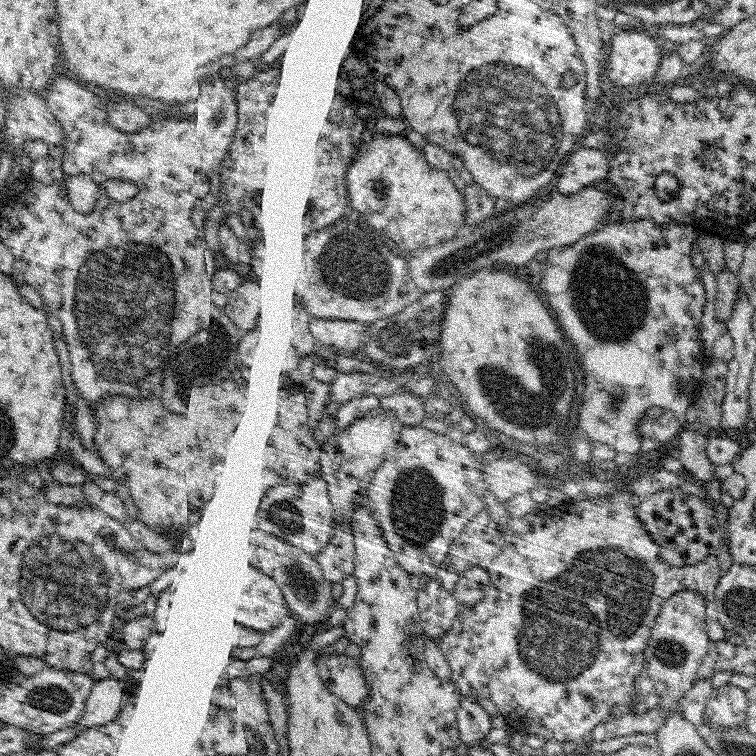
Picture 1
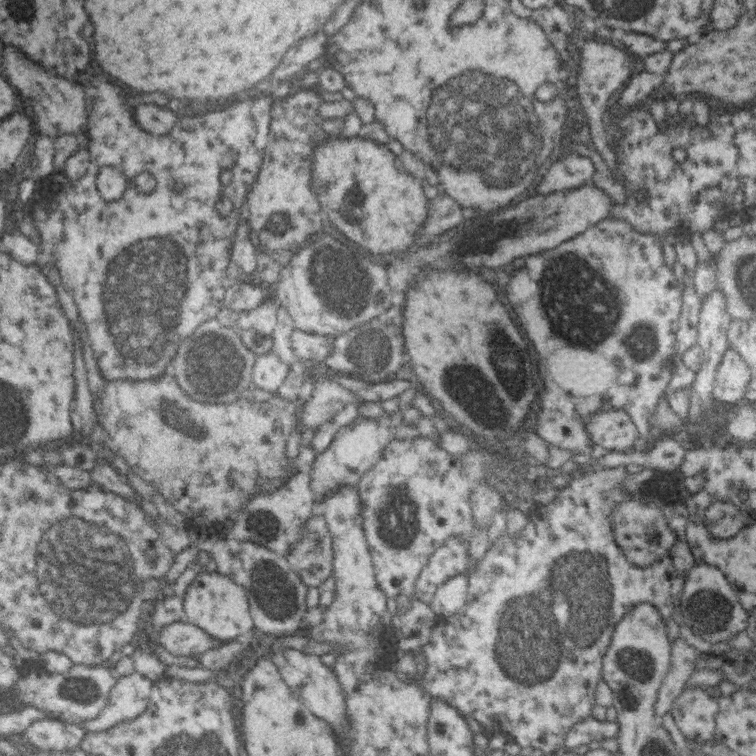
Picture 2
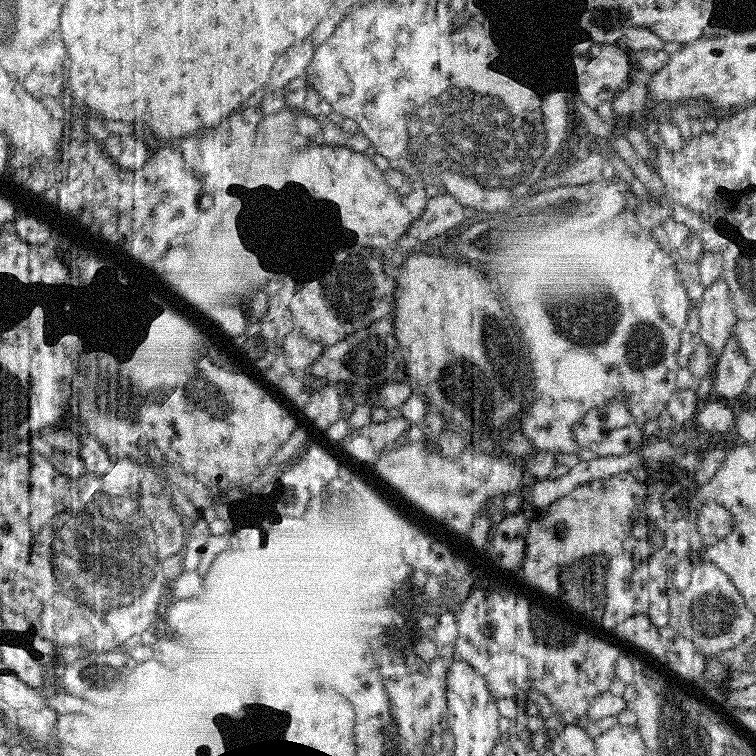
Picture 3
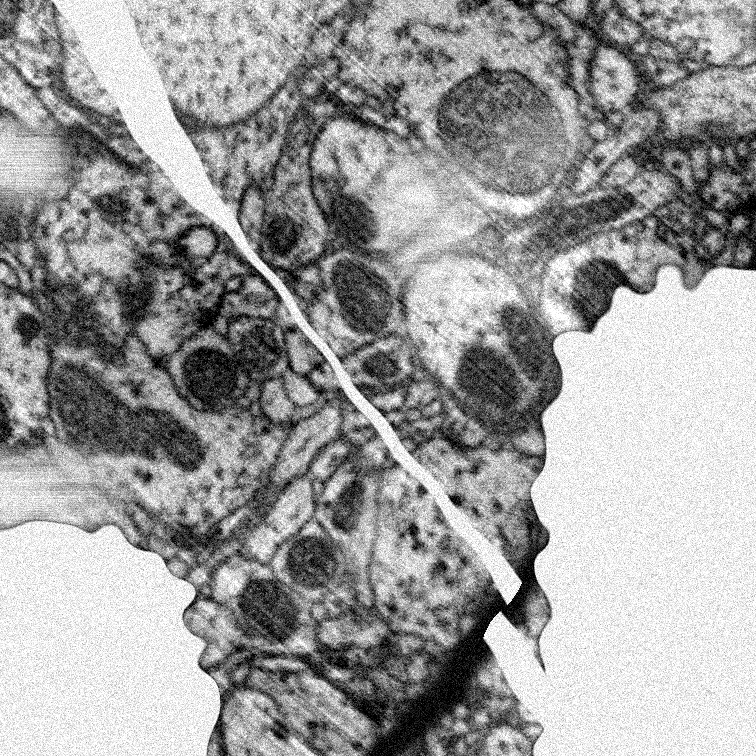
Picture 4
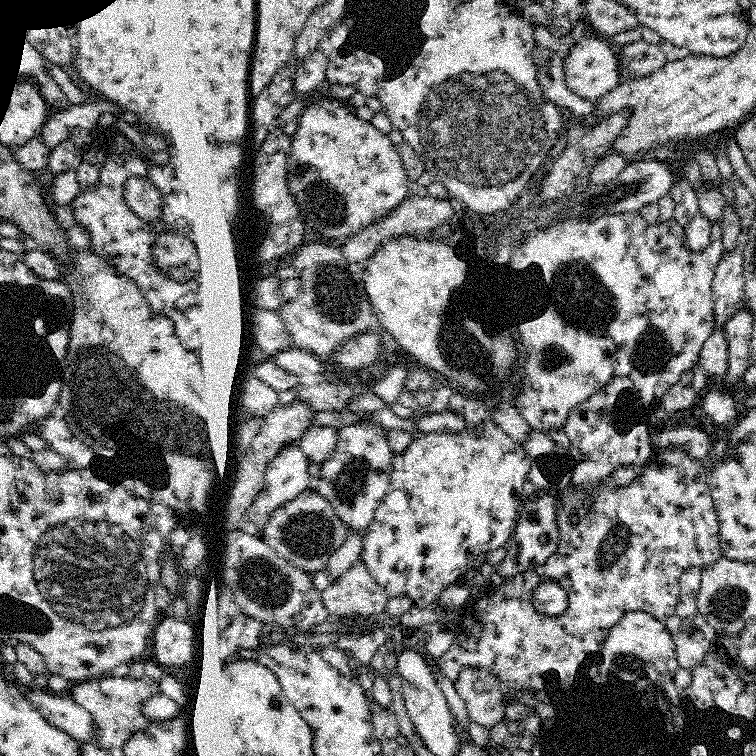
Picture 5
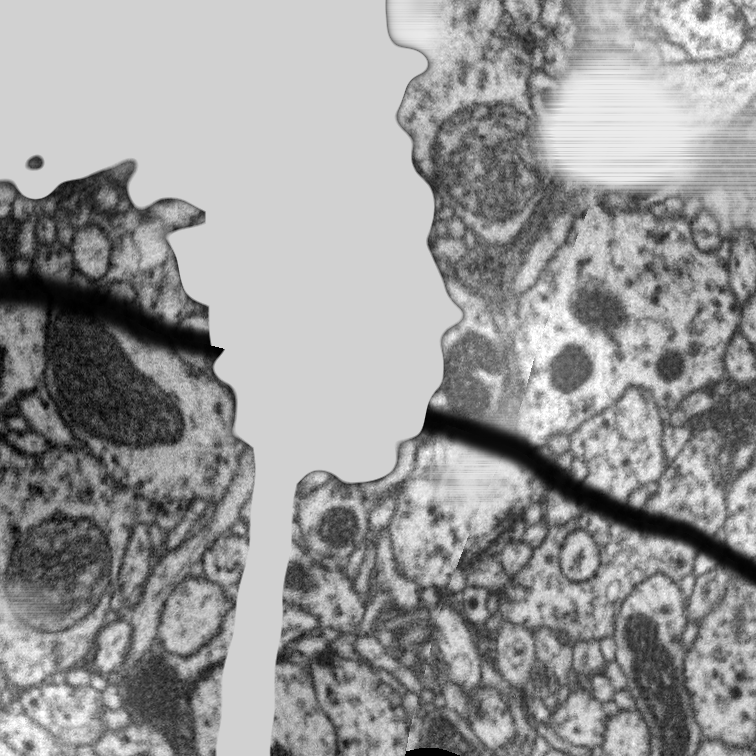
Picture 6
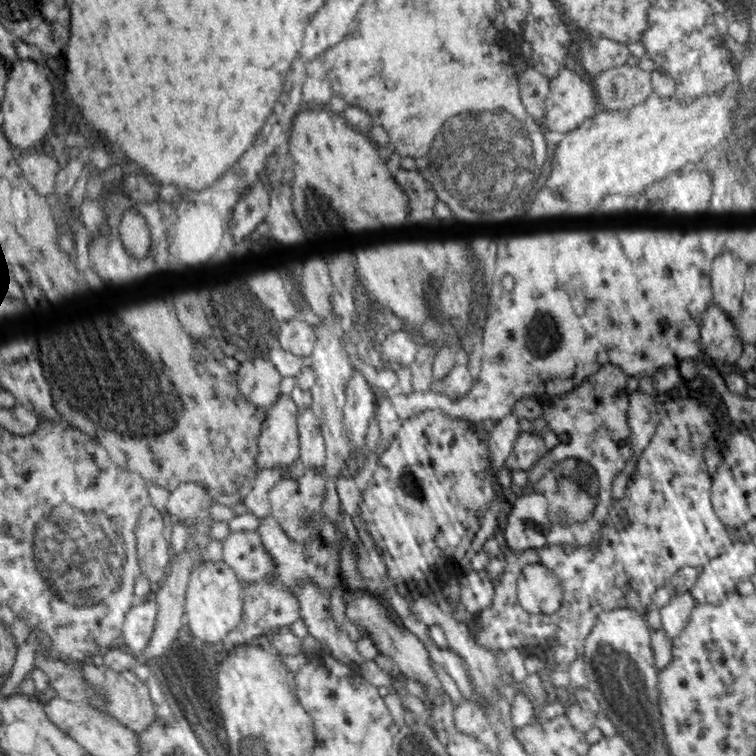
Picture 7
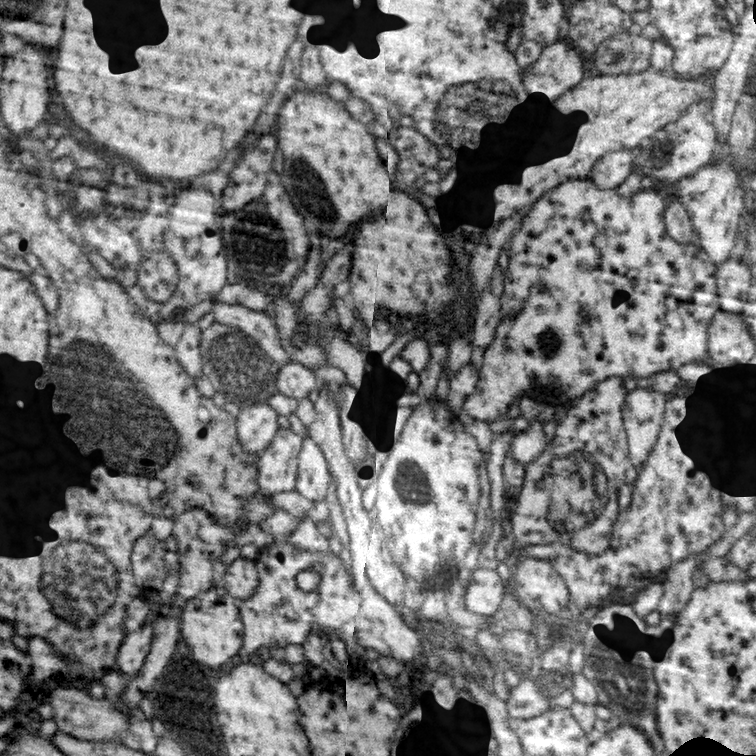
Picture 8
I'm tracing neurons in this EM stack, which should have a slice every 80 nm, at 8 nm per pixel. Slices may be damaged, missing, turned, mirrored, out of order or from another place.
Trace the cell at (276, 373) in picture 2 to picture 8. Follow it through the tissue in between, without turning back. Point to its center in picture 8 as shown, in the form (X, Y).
(257, 425)

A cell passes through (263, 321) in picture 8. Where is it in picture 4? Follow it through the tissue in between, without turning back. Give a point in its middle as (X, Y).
(304, 357)

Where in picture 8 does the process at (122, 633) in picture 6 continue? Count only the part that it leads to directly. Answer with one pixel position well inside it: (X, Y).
(132, 659)

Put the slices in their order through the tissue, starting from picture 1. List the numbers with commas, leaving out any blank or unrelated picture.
1, 2, 3, 4, 5, 6, 7, 8

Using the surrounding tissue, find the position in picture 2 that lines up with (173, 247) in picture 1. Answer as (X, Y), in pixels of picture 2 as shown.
(193, 236)

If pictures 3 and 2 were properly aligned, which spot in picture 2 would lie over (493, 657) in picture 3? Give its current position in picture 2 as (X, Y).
(469, 685)

